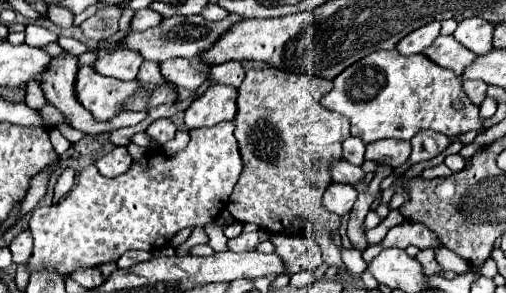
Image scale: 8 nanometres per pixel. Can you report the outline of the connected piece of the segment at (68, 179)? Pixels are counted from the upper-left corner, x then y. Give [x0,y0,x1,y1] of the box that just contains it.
[53,168,75,204]

